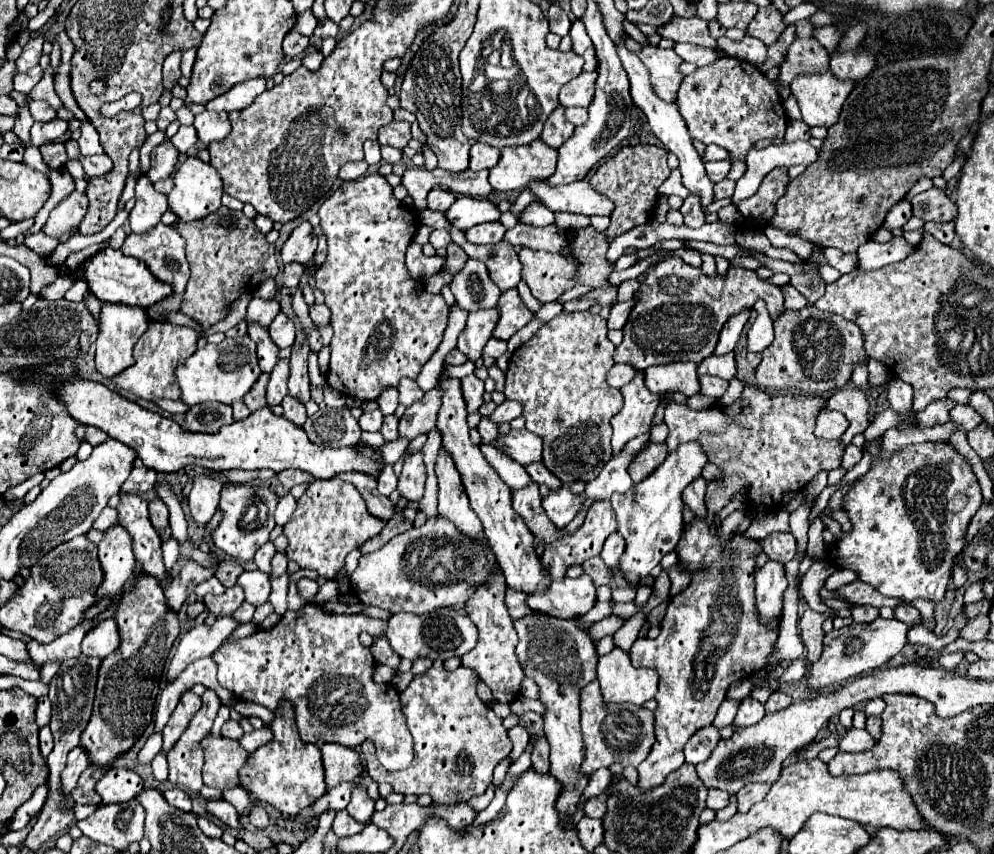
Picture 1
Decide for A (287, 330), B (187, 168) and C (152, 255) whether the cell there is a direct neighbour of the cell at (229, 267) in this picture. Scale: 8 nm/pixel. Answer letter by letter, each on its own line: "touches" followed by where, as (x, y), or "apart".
A: apart
B: touches (201, 217)
C: touches (187, 262)

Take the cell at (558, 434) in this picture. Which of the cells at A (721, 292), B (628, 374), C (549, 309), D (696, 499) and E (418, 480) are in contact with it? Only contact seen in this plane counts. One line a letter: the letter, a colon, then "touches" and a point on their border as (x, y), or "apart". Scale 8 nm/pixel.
A: touches (613, 355)
B: touches (608, 382)
C: touches (553, 318)
D: apart
E: apart

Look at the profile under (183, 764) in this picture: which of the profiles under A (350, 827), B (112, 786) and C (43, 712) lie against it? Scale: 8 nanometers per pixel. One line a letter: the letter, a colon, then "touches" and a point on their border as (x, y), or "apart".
A: apart
B: apart
C: apart

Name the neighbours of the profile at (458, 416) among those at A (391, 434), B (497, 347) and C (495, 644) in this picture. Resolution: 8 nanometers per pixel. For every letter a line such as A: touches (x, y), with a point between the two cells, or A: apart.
A: apart
B: apart
C: touches (504, 576)

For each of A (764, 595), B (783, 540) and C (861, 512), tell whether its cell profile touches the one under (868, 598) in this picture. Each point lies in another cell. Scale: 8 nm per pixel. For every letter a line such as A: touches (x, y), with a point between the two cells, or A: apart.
A: apart
B: apart
C: touches (879, 590)

